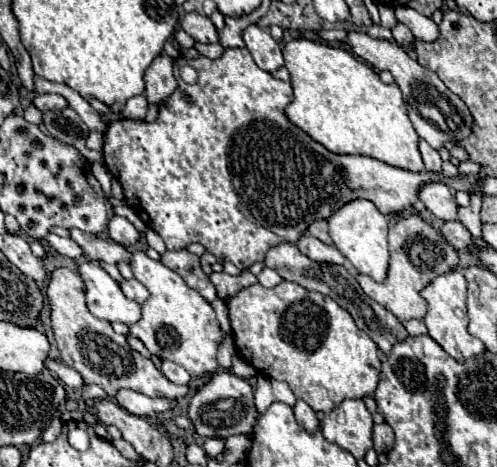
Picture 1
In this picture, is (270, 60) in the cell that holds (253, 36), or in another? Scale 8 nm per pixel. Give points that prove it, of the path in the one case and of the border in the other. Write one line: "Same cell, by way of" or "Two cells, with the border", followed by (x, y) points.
Same cell, by way of (263, 48)

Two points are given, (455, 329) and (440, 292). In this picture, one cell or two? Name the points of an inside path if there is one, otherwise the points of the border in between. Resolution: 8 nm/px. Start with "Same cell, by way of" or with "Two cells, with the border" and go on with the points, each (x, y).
Same cell, by way of (438, 305)

